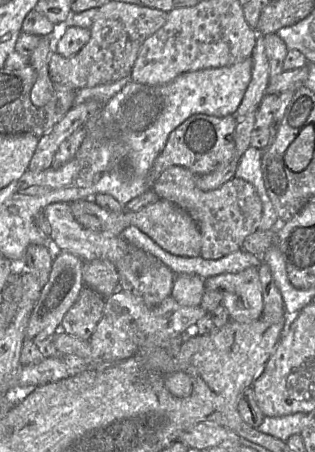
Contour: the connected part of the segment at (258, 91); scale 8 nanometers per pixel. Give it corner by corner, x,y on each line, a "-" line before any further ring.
257,35
256,44
250,58
252,59
251,81
236,111
237,117
240,118
256,112
263,97
267,94
266,89
269,84
270,70
265,52
264,36

